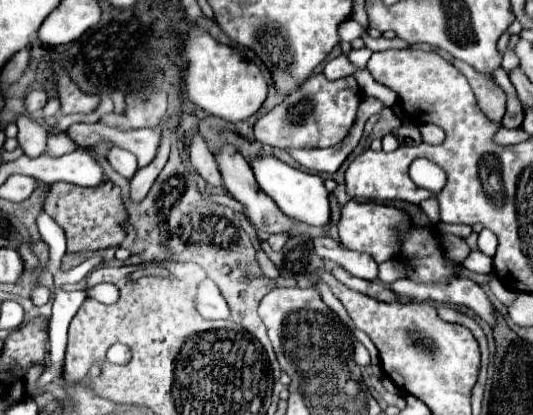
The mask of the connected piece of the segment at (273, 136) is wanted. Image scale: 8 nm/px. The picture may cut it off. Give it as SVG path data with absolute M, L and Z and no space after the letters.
M314 74L300 90L290 94L254 126L254 136L262 144L278 148L328 148L344 140L354 124L362 92L352 76L330 82L324 74Z

